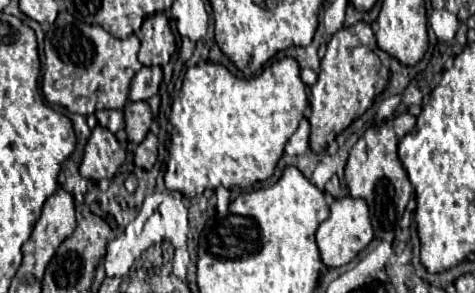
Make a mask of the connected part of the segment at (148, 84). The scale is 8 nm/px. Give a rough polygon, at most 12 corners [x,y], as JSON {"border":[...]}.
{"border":[[142,68],[130,84],[130,100],[158,92],[162,70]]}

